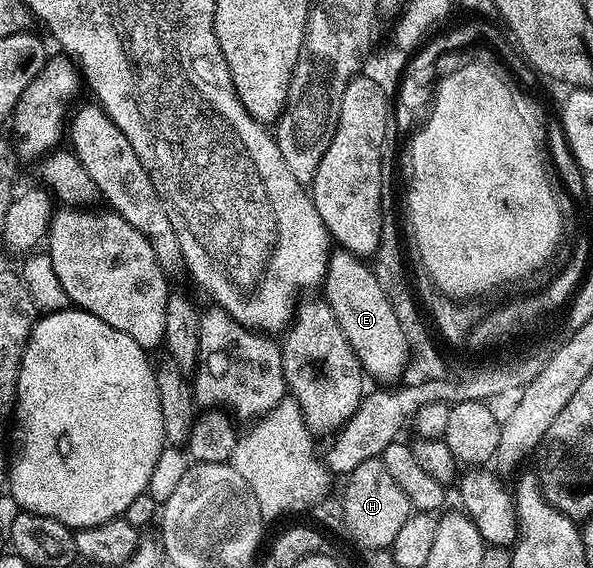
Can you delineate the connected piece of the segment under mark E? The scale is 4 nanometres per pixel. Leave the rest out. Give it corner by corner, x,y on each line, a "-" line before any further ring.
331,250
330,260
326,263
325,287
326,304
332,309
336,321
340,321
340,329
344,329
344,337
348,337
363,372
369,378
371,375
374,379
401,380
409,357
408,341
388,297
376,281
373,266
351,251

